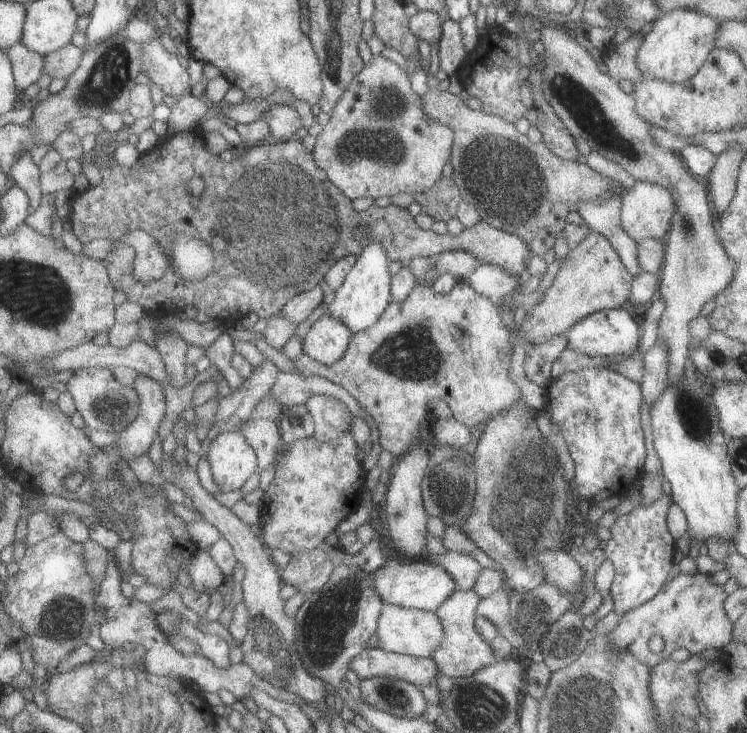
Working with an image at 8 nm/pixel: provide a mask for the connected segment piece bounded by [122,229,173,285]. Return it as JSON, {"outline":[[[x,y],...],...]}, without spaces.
{"outline":[[[132,230],[124,236],[122,244],[133,246],[136,250],[136,260],[133,262],[134,278],[142,285],[164,278],[173,268],[173,260],[168,252],[148,231]]]}

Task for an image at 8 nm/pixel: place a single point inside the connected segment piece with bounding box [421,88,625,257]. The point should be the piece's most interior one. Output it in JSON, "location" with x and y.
{"location":[536,189]}

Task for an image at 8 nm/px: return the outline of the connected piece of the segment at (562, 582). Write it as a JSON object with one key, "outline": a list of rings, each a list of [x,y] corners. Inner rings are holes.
{"outline":[[[546,549],[537,556],[547,583],[558,587],[564,594],[573,596],[575,605],[582,602],[580,587],[583,577],[582,569],[576,559],[564,549]]]}

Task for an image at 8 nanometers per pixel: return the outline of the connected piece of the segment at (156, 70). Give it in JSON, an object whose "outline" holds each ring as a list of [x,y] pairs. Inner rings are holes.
{"outline":[[[160,35],[143,43],[143,70],[154,84],[158,84],[169,101],[190,95],[190,72],[181,60],[181,56],[172,54],[162,45]]]}

